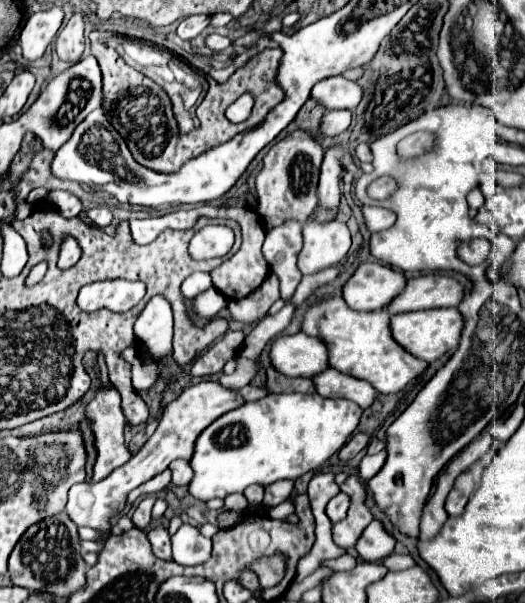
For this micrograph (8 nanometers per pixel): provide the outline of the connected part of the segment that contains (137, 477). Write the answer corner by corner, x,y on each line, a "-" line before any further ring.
200,381
198,385
192,385
186,389
176,401
172,401
160,419
160,425
156,433
142,445
142,449
122,467
114,469
106,479
100,483
82,482
73,485
68,492
66,513
76,525
88,525
100,531
110,531
110,519
120,513
126,505
126,495
136,489
138,485
146,483
154,475
168,469
170,461
174,459
190,459
194,451
194,441
206,429
214,419
228,413
230,409
236,409
244,403
238,389
224,387
218,381

